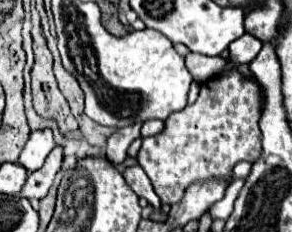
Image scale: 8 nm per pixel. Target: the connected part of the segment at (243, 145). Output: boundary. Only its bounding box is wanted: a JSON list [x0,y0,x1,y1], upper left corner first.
[138,69,260,205]

